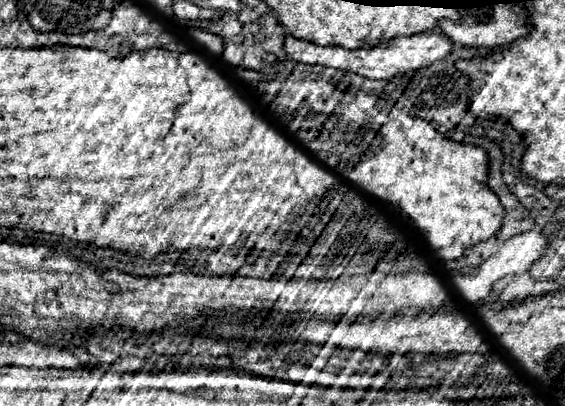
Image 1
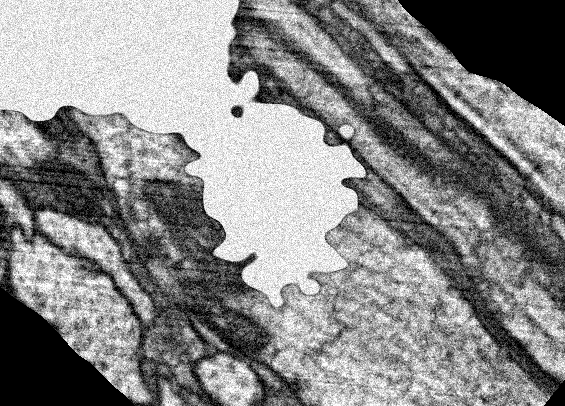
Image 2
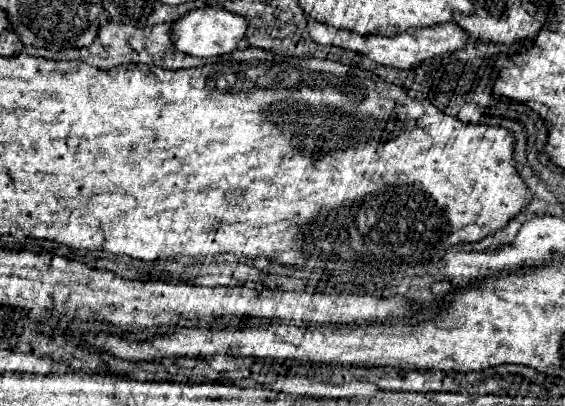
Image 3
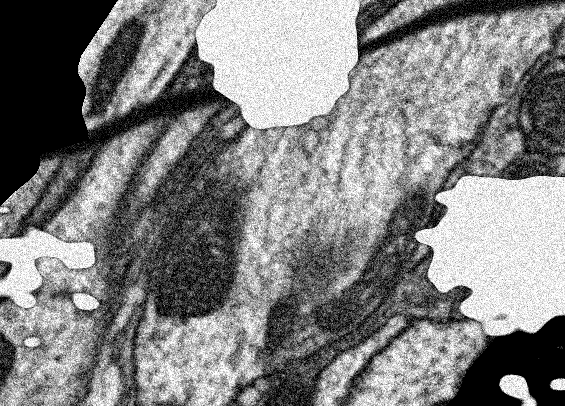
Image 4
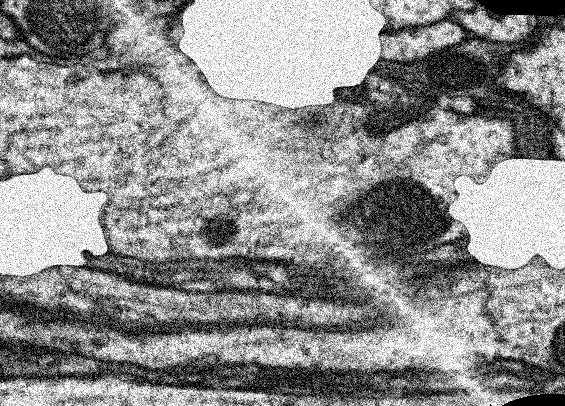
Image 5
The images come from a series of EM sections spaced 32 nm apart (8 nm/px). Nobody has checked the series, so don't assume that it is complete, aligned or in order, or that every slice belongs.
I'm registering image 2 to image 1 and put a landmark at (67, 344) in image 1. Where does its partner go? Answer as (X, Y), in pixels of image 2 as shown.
(548, 236)

